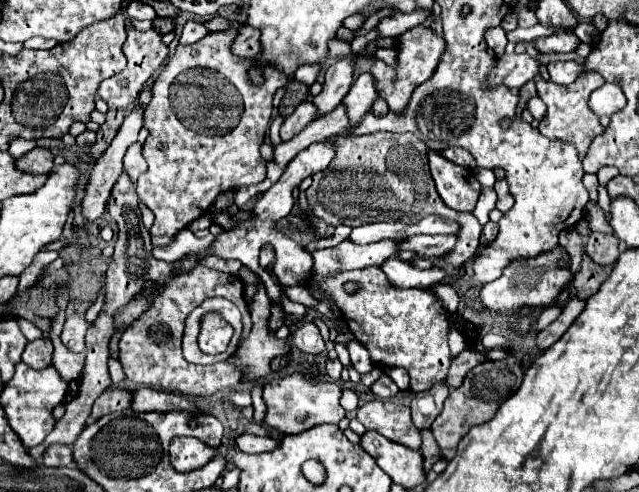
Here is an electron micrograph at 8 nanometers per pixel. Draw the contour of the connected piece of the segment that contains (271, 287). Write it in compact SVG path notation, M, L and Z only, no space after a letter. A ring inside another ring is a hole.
M265 273L265 277L261 277L261 279L263 279L265 287L267 287L267 295L269 295L269 299L273 299L275 303L279 303L279 295L281 295L279 285L271 279L271 275L269 275L269 273Z

